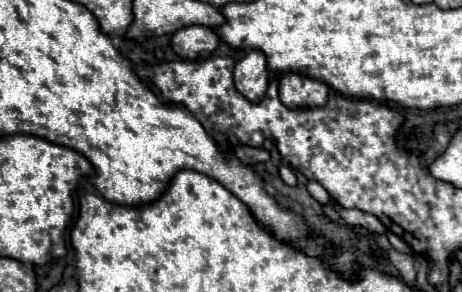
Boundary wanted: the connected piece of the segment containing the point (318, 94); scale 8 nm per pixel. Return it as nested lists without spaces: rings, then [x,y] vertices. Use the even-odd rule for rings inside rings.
[[[285,73],[279,79],[279,97],[287,107],[315,107],[327,103],[329,87],[301,73]]]

